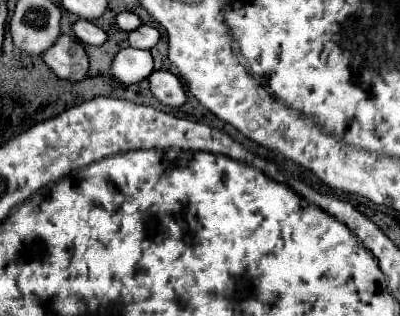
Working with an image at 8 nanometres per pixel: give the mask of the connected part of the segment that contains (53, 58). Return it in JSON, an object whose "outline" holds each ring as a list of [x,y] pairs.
{"outline":[[[61,35],[55,41],[55,45],[41,55],[41,59],[49,65],[49,69],[57,77],[69,81],[83,79],[89,69],[89,61],[83,45],[71,35]]]}

